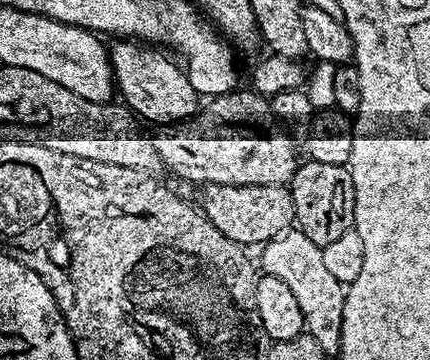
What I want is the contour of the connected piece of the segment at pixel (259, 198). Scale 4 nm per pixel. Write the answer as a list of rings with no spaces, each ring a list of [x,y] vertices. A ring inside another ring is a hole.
[[[219,184],[202,189],[199,209],[223,236],[235,240],[246,248],[260,247],[278,238],[294,225],[293,201],[288,185],[284,186],[236,186]]]

